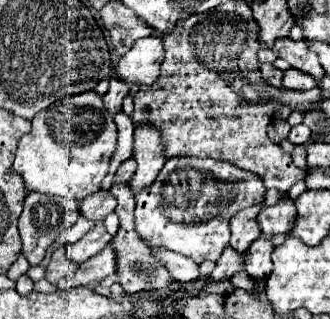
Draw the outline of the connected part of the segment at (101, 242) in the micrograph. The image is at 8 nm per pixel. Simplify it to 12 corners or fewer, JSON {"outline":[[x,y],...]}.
{"outline":[[95,224],[79,242],[67,246],[73,264],[99,254],[113,236]]}

